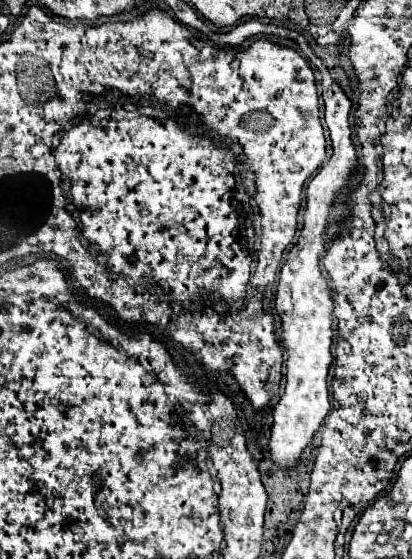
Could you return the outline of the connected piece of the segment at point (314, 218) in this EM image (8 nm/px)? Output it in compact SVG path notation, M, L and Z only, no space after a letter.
M248 20L238 24L232 32L228 34L218 34L208 30L210 40L214 40L218 46L240 46L244 40L252 36L278 36L278 38L288 38L294 40L304 56L320 70L322 74L322 90L328 90L331 86L330 96L324 99L325 122L332 138L332 148L334 154L318 170L318 174L312 178L308 184L308 206L306 206L306 216L304 216L304 228L290 250L290 258L286 260L282 272L280 272L280 284L276 292L276 310L282 318L282 336L284 336L284 346L288 352L288 362L286 362L286 388L278 404L274 406L274 426L272 426L272 438L270 438L270 454L272 462L280 466L292 466L298 462L302 456L302 450L310 444L314 432L320 428L322 420L330 412L330 398L328 398L328 368L332 364L332 294L326 278L322 276L322 270L318 268L320 254L324 250L324 240L322 234L326 230L326 218L332 206L332 200L340 192L340 188L348 182L350 174L356 168L356 150L350 140L350 108L352 102L346 98L342 88L332 80L328 68L322 64L322 60L312 52L310 44L306 42L302 32L290 30L286 26L274 26L274 24L262 24L260 20Z

